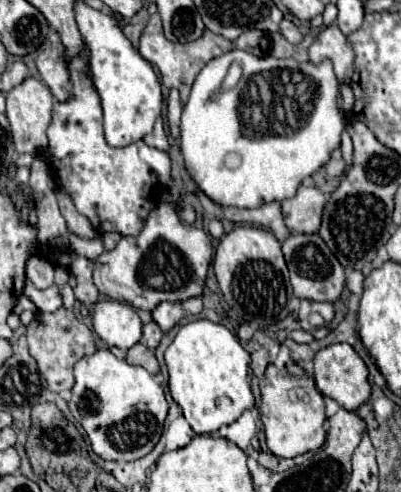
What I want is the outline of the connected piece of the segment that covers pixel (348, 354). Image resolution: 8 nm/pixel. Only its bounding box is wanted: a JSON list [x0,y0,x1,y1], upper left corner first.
[313,343,371,411]

